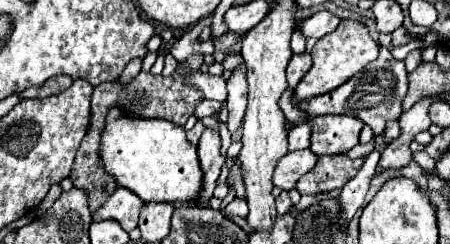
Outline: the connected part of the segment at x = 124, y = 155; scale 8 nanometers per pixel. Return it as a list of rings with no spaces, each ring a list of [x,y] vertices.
[[[110,108],[106,117],[106,126],[102,130],[100,140],[100,160],[104,170],[116,180],[118,186],[124,186],[132,190],[136,196],[140,196],[144,202],[160,200],[160,202],[190,202],[200,192],[200,164],[196,146],[188,144],[186,130],[182,126],[176,126],[168,120],[158,118],[132,118],[120,112],[120,108]]]

